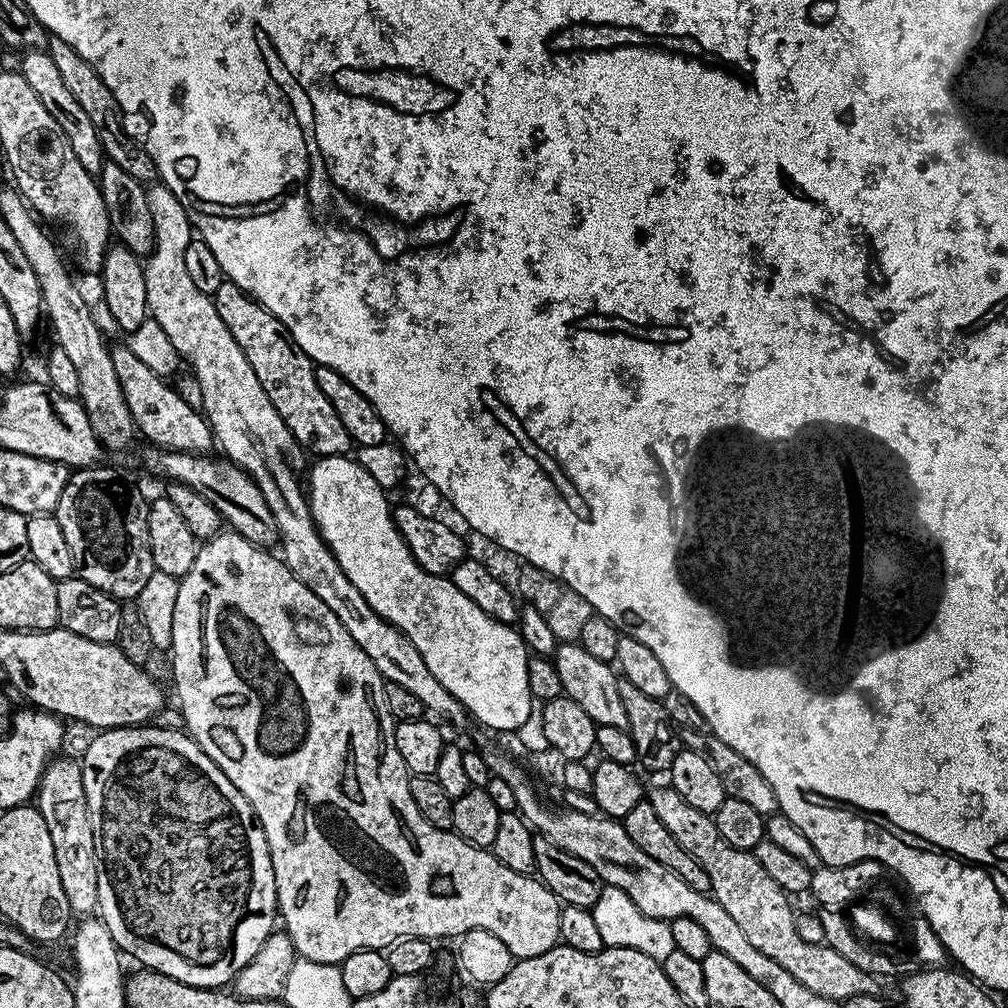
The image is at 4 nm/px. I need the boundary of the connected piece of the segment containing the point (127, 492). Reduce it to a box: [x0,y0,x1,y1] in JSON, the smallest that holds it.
[54,467,156,602]

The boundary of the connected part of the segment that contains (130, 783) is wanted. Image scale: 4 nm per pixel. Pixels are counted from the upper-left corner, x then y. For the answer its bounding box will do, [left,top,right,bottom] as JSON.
[80,726,278,990]

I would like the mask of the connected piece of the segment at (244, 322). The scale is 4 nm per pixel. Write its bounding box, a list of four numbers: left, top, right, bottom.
[212,279,354,457]

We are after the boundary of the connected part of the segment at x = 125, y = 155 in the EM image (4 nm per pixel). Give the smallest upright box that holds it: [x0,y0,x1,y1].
[46,35,157,186]

